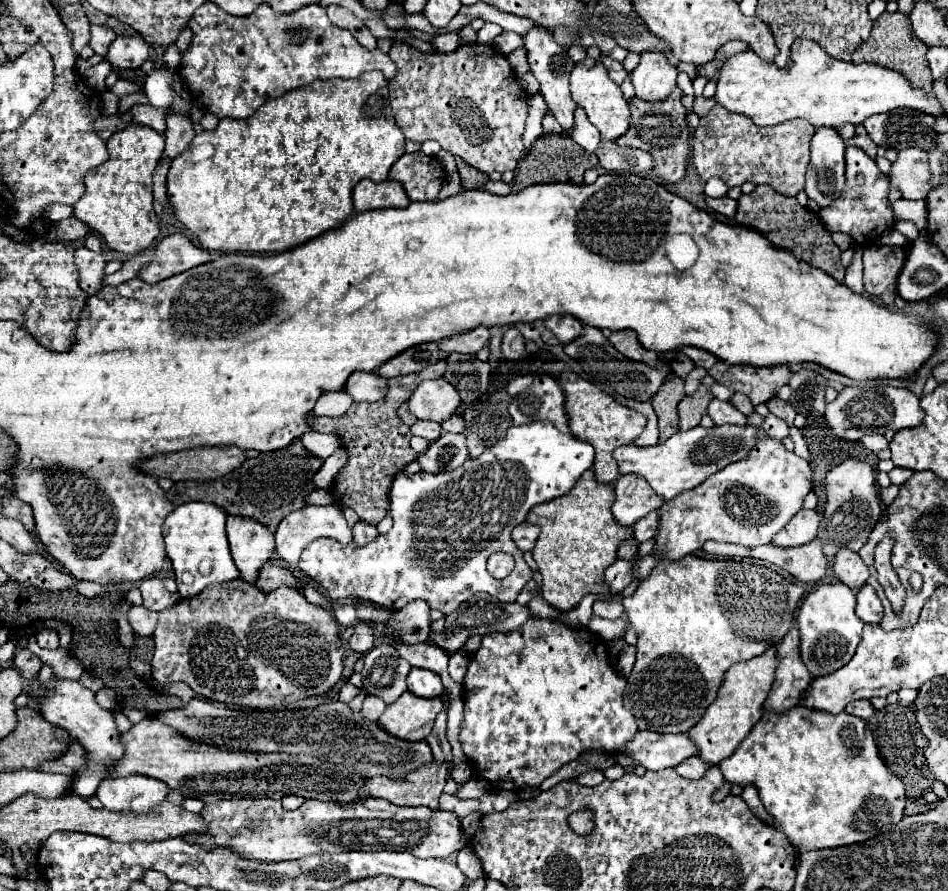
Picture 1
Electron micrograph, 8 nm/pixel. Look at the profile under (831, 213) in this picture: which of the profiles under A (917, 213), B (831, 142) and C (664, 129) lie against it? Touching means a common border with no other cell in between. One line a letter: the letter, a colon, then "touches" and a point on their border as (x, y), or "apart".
A: touches (893, 212)
B: touches (845, 180)
C: apart

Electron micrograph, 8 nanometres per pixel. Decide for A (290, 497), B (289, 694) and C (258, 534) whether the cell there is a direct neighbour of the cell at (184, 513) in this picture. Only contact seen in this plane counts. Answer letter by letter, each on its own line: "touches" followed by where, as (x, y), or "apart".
A: touches (206, 502)
B: touches (208, 585)
C: touches (229, 548)

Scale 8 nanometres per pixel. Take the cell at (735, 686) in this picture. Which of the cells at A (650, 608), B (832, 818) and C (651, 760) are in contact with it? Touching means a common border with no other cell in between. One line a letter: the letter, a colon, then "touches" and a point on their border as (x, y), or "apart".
A: touches (723, 680)
B: touches (743, 740)
C: touches (694, 742)

